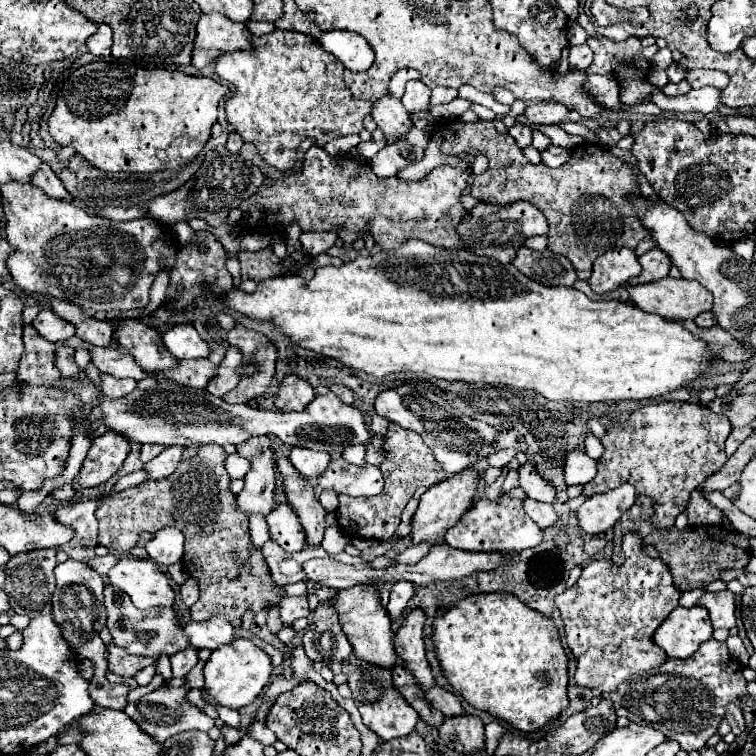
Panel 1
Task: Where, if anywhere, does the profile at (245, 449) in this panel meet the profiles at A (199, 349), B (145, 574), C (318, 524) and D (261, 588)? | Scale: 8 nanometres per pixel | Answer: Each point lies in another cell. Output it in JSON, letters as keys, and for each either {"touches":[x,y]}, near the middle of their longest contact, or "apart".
{"A":"apart","B":"apart","C":{"touches":[275,464]},"D":{"touches":[239,508]}}

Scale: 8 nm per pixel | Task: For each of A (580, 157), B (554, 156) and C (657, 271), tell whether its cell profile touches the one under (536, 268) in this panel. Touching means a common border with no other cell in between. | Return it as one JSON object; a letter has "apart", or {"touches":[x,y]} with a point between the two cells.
{"A":{"touches":[567,258]},"B":"apart","C":"apart"}

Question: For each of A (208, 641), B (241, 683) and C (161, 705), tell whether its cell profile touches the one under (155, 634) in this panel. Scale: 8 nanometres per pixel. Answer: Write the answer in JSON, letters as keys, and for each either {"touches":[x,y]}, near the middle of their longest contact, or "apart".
{"A":{"touches":[186,635]},"B":"apart","C":"apart"}

